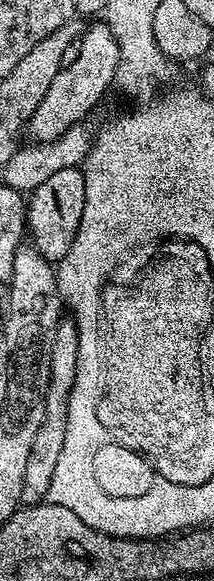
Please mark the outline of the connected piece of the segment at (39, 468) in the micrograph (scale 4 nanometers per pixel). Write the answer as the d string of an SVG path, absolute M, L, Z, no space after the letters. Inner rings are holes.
M59 320L52 351L54 354L46 392L44 423L40 423L40 431L36 431L36 440L32 443L31 454L28 455L22 505L36 505L47 500L48 487L52 487L52 475L56 472L56 463L60 463L60 450L64 448L64 431L68 427L68 399L78 376L78 328L73 320Z

